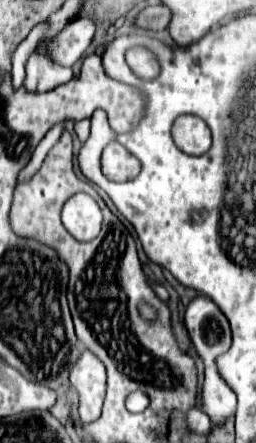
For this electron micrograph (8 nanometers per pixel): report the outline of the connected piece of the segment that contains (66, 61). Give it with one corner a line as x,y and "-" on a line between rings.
77,18
47,44
47,54
63,66
73,66
89,48
93,36
95,22
91,18

